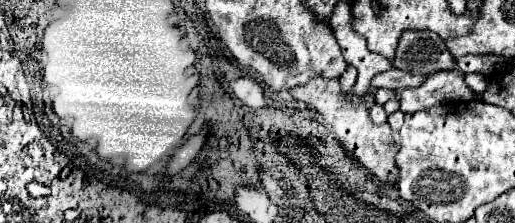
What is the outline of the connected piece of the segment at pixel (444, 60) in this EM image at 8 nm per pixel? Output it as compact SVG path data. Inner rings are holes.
M407 31L399 39L391 65L415 75L431 75L443 69L453 69L455 59L437 33Z

